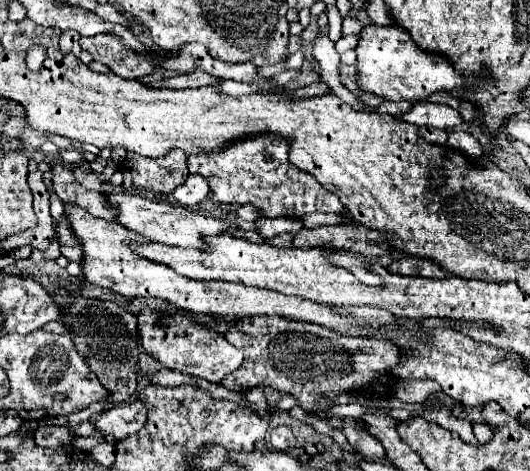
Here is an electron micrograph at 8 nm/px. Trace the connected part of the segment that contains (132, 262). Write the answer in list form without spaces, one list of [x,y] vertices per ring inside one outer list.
[[[64,205],[64,215],[68,217],[68,225],[82,247],[82,277],[98,287],[106,287],[126,297],[158,297],[168,303],[174,303],[180,309],[186,309],[192,313],[204,313],[204,315],[206,313],[236,315],[236,317],[280,315],[280,317],[290,317],[298,321],[318,323],[334,331],[348,331],[352,327],[352,323],[348,323],[346,317],[332,313],[326,305],[318,305],[314,301],[306,301],[300,297],[282,299],[282,295],[276,291],[256,289],[256,287],[246,287],[246,285],[230,285],[222,281],[192,281],[188,277],[174,273],[170,267],[162,263],[154,263],[154,261],[148,261],[136,255],[130,247],[126,247],[124,241],[136,241],[136,243],[146,241],[148,243],[150,239],[128,231],[120,223],[94,217],[78,205]]]

